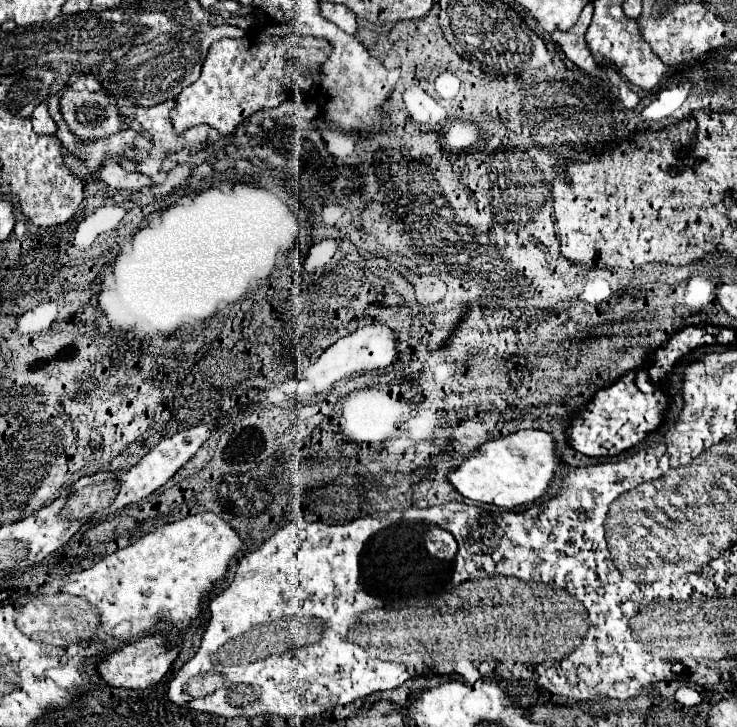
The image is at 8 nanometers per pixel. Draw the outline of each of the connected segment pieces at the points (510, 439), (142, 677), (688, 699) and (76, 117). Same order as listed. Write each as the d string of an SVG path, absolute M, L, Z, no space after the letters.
M520 430L516 434L490 440L448 476L452 486L466 498L512 510L542 498L562 464L558 444L552 434L542 430Z
M146 636L142 640L136 640L132 644L126 644L122 650L110 654L104 662L98 664L100 676L110 686L124 686L124 688L148 688L156 684L170 668L170 664L176 660L178 650L168 650L166 640L162 636Z
M680 686L680 688L674 692L674 702L680 704L680 706L686 706L686 708L698 706L698 704L702 704L702 700L704 700L702 694L696 692L694 688L688 688L688 686Z
M64 90L60 96L60 112L70 128L70 132L80 138L82 142L94 142L98 138L108 138L122 130L128 130L136 124L134 118L122 116L118 106L112 104L112 96L102 92L88 92L88 90Z

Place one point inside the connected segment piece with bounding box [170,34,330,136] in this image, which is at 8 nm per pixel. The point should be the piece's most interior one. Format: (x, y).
(239, 77)

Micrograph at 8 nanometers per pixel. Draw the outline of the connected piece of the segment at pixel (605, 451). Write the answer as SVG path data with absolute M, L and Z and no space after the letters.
M632 372L622 376L622 380L614 382L606 390L600 390L594 400L580 410L580 414L572 420L572 428L568 428L568 440L572 448L588 456L618 456L662 426L664 414L670 408L670 394L662 390L644 394L636 386L634 376L636 374Z

